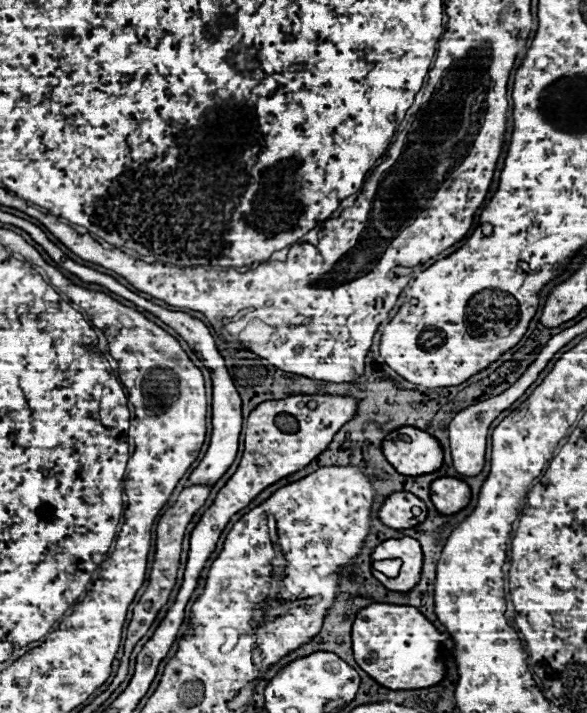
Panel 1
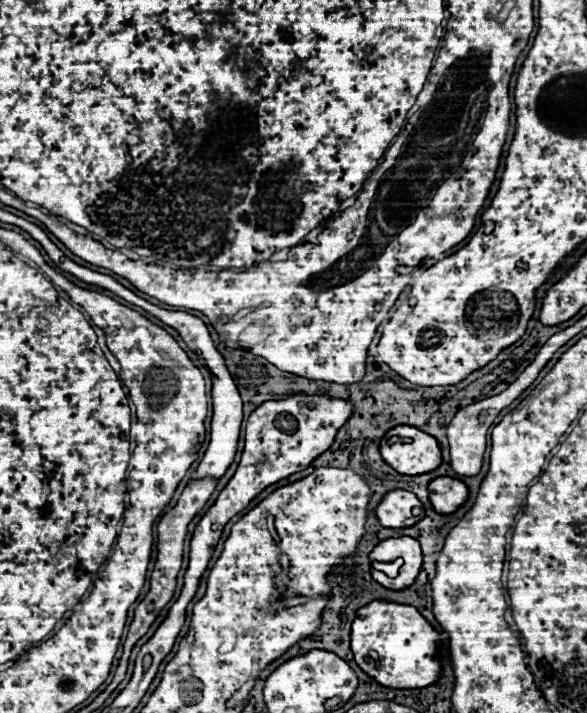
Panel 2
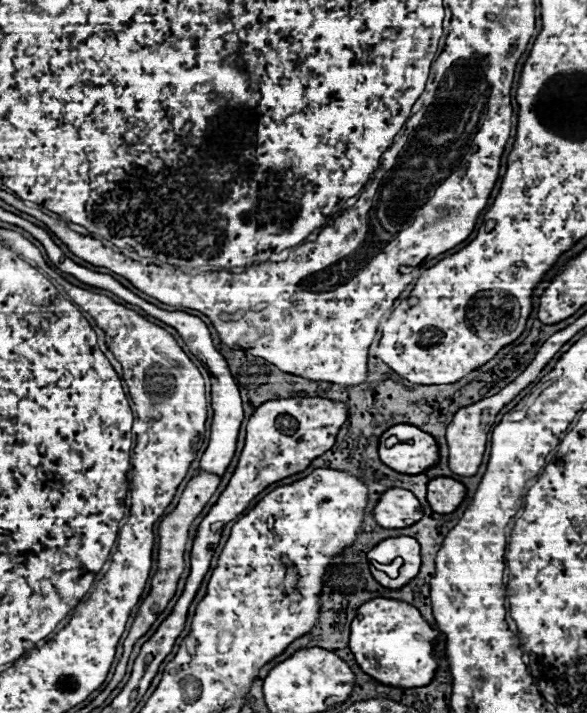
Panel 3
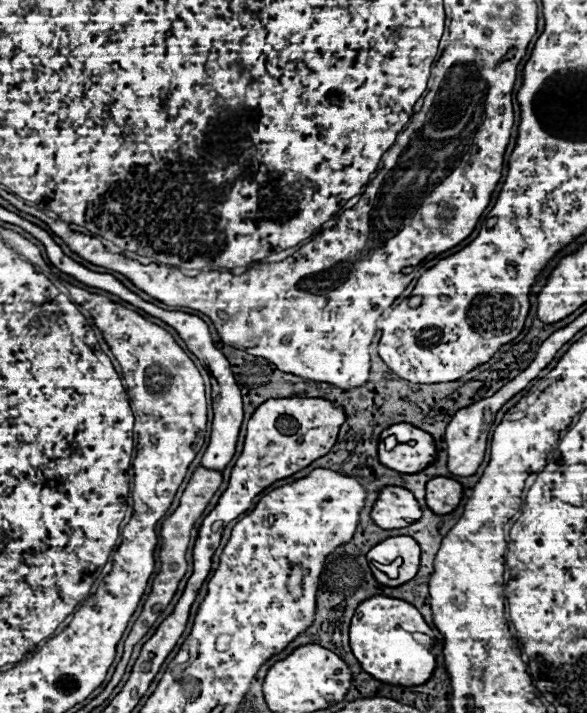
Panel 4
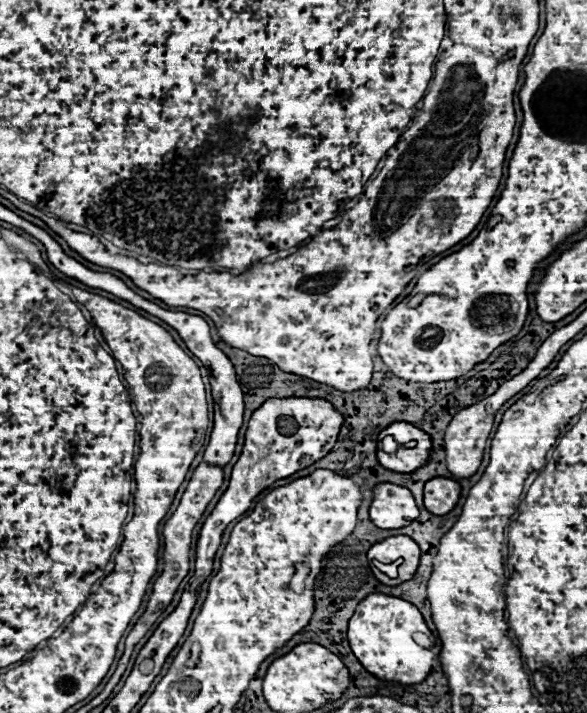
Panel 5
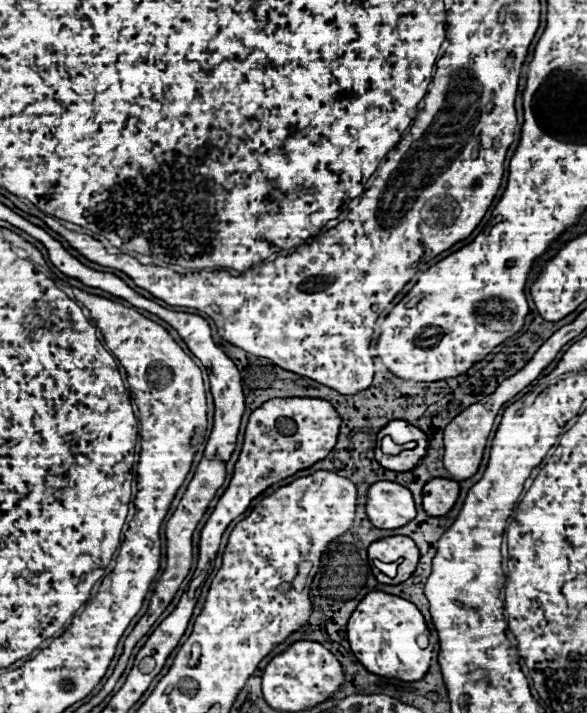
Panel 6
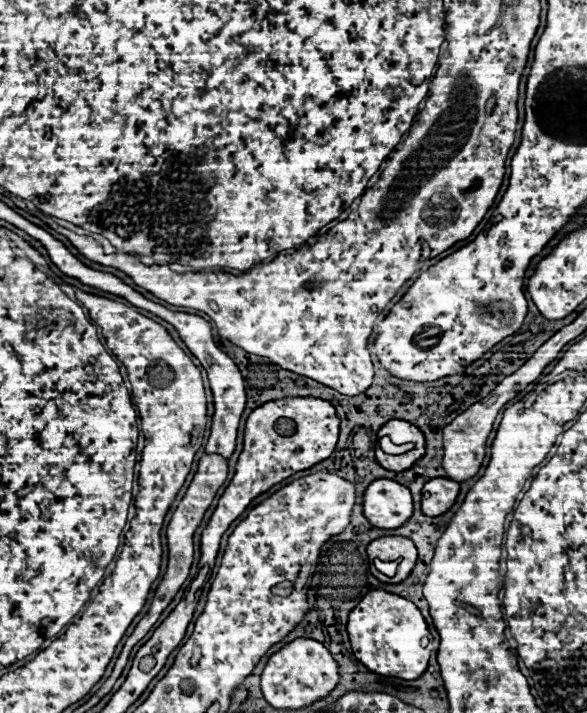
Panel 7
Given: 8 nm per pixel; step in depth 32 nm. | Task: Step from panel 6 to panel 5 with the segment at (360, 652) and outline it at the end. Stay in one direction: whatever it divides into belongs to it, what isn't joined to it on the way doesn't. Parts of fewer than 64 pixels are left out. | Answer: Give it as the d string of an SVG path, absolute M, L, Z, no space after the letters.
M370 594L358 604L354 616L350 618L348 640L354 656L370 674L374 674L376 678L386 678L388 682L410 684L424 682L434 662L434 654L428 648L422 648L414 642L412 636L416 632L432 634L414 604L396 596Z

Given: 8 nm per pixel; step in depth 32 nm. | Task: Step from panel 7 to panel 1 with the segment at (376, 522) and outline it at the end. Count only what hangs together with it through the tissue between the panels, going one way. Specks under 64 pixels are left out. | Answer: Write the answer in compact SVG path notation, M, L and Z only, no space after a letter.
M394 492L386 498L378 516L386 526L394 530L406 530L422 524L422 520L428 516L428 508L410 492Z

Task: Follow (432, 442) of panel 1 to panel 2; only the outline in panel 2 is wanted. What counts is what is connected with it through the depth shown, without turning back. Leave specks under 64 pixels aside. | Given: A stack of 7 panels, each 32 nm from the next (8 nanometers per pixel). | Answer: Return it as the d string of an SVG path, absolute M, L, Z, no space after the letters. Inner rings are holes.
M414 426L392 428L382 438L380 454L394 470L406 476L426 474L442 464L442 452L436 438ZM392 436L398 436L400 442L388 444L388 438Z

